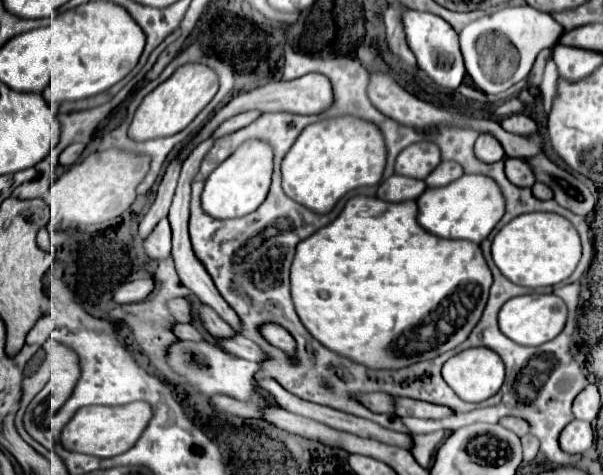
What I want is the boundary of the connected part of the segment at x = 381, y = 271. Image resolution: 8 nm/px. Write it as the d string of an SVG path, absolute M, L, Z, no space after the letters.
M352 197L346 203L346 209L326 227L318 229L314 235L308 239L300 241L296 247L296 255L290 267L290 291L292 291L292 301L296 307L296 313L302 321L302 325L312 333L314 339L318 339L326 349L332 349L334 353L340 353L342 357L348 357L350 361L356 361L360 365L368 365L368 369L404 369L408 365L420 363L434 359L454 347L458 347L470 331L476 327L476 323L482 317L486 299L488 299L488 289L492 285L492 273L482 257L482 251L478 245L468 243L468 241L452 241L452 239L438 239L436 235L426 233L418 221L416 221L416 201L406 201L406 203L386 203L376 197Z

